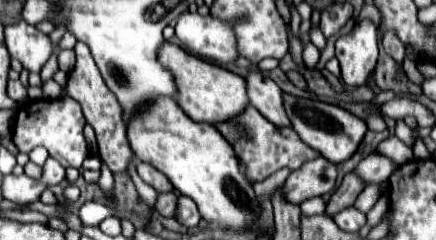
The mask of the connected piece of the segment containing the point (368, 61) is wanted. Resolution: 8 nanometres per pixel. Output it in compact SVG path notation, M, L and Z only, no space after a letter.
M361 20L349 36L341 36L335 44L341 64L341 78L347 86L363 86L377 62L377 30L371 20Z

